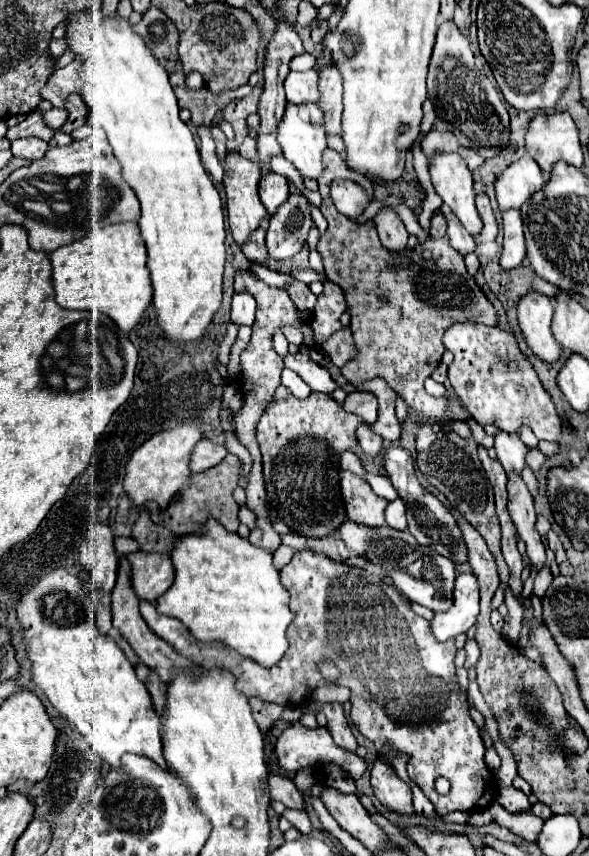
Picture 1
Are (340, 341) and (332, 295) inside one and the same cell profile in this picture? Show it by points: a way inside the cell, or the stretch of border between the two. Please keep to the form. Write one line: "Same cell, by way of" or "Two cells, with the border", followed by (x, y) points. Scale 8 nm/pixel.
Two cells, with the border (322, 348), (322, 345), (324, 345), (326, 341), (329, 341), (329, 338), (331, 338), (331, 336), (335, 334), (335, 332), (338, 332), (342, 327)

